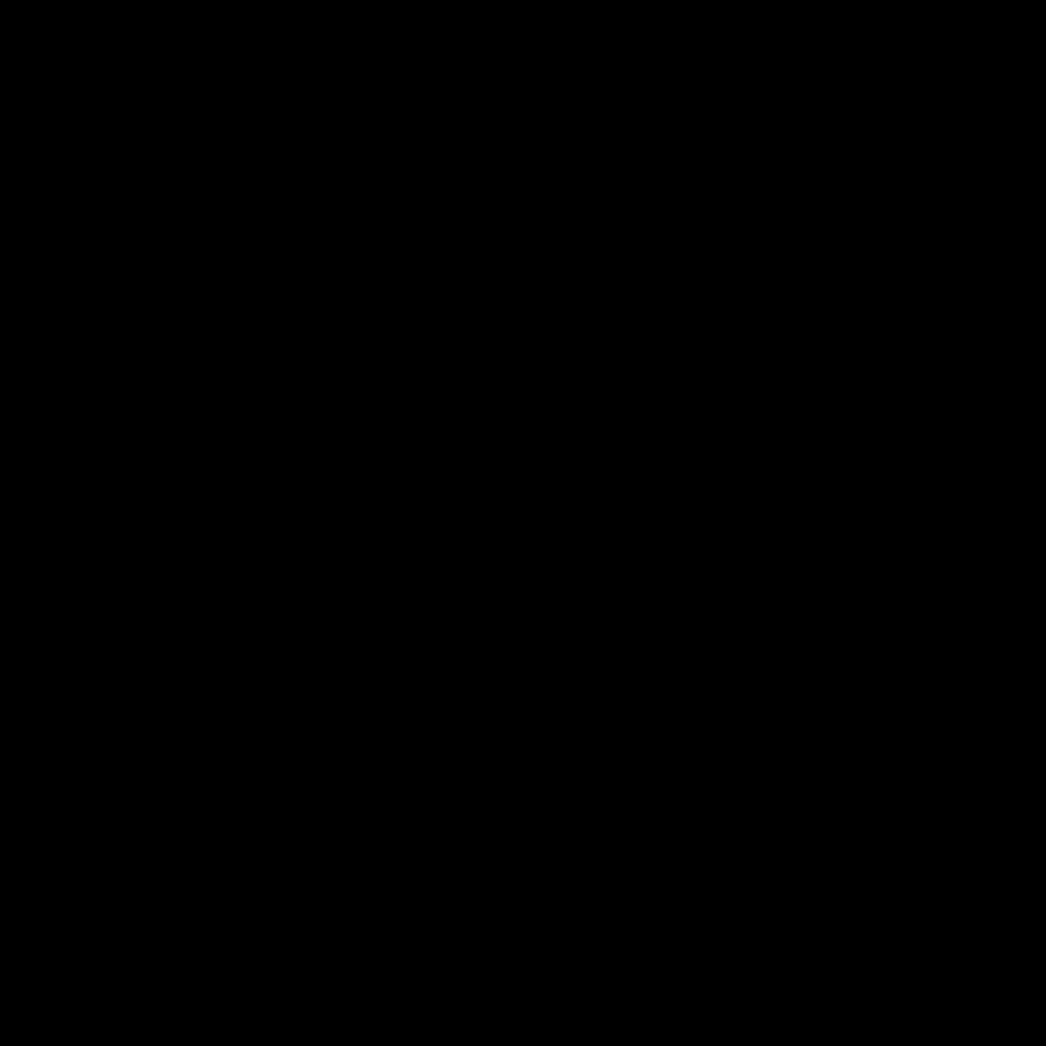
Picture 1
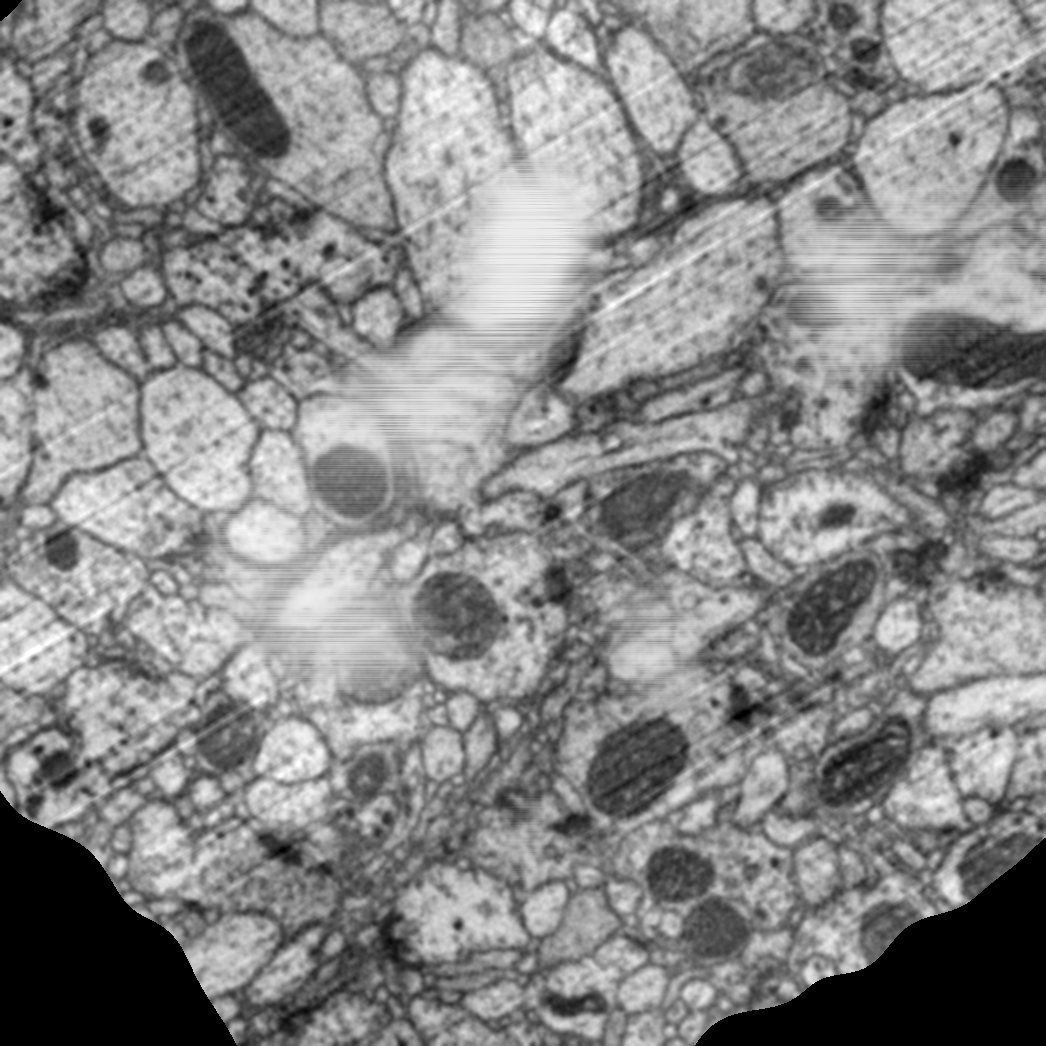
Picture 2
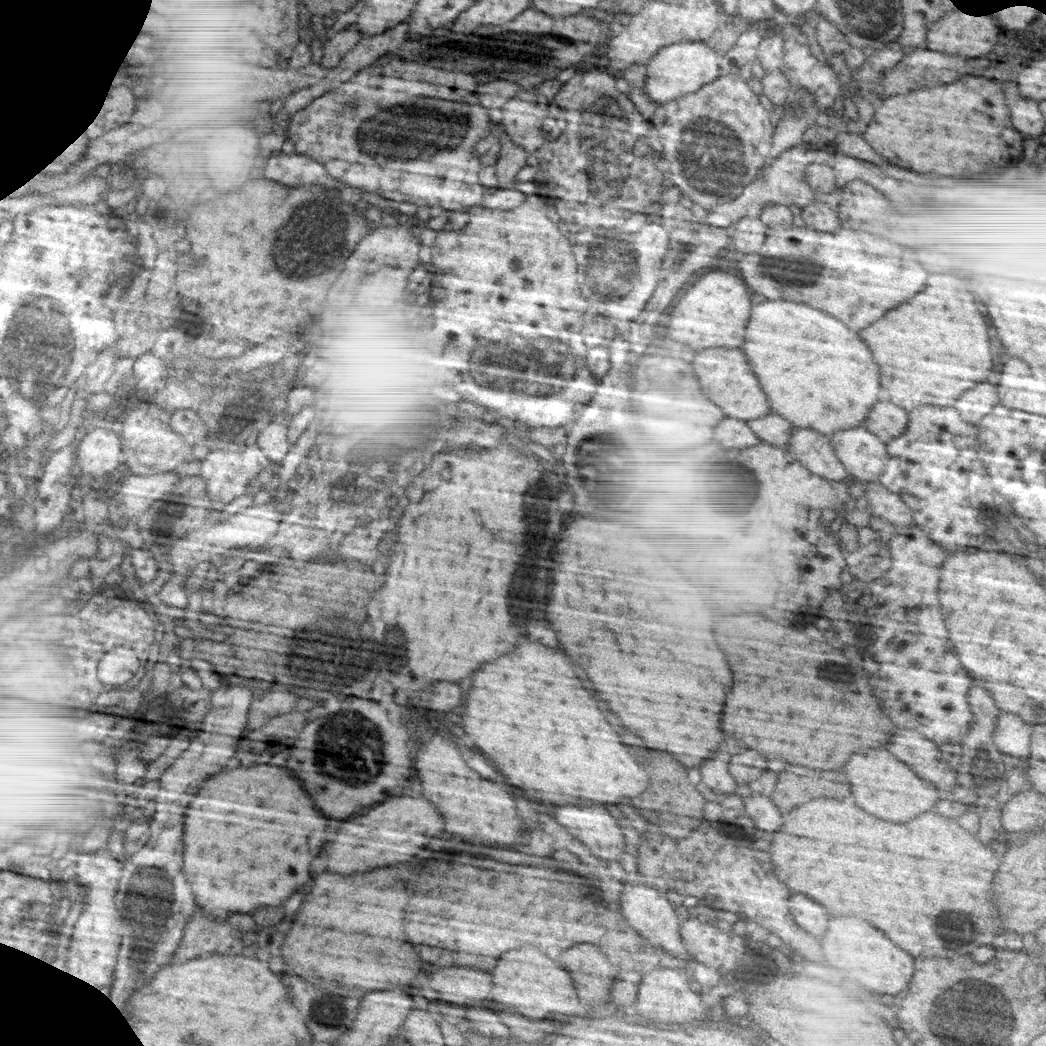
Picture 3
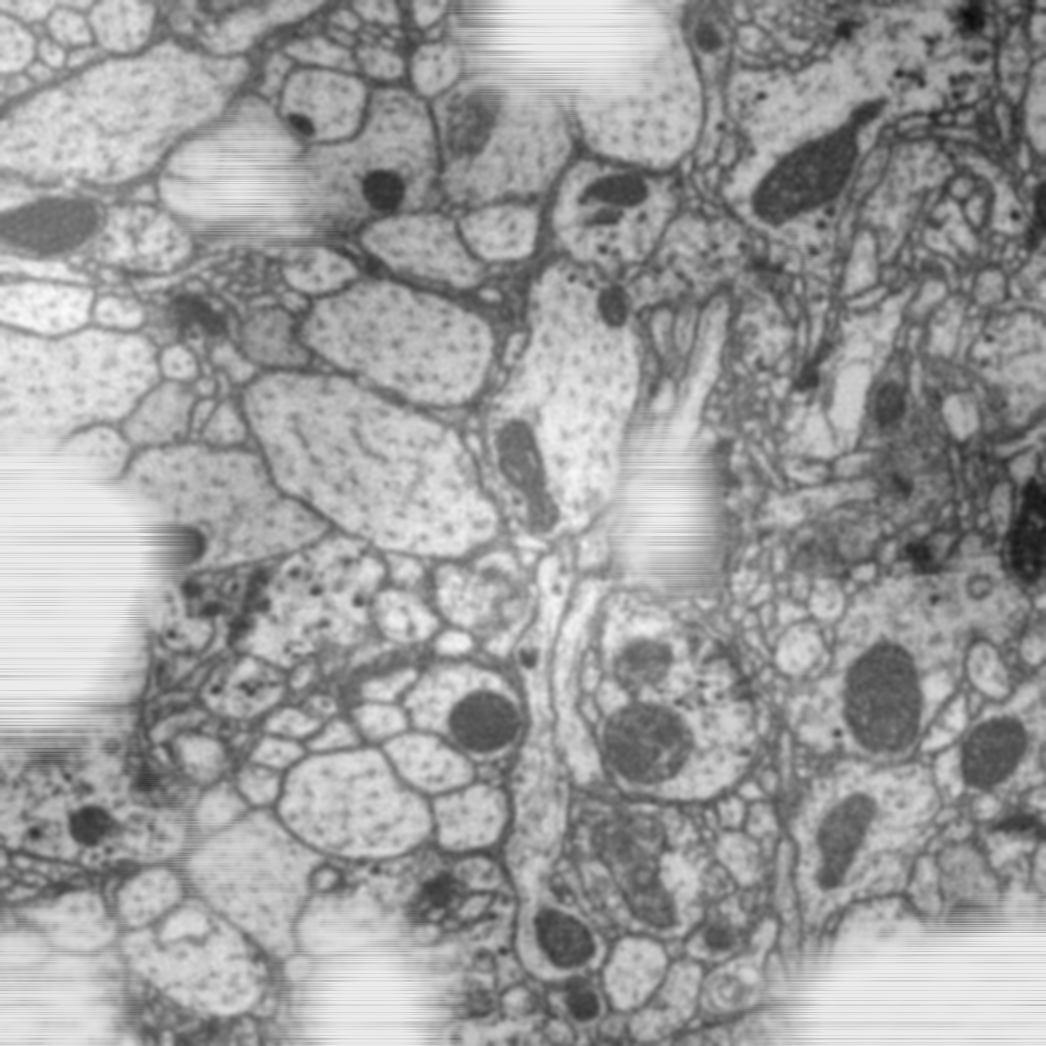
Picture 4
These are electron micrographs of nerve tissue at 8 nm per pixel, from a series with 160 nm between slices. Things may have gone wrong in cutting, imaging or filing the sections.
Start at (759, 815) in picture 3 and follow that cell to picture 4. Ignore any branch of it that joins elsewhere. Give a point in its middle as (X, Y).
(178, 363)

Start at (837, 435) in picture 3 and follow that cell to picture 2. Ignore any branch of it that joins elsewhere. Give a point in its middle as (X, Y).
(188, 350)

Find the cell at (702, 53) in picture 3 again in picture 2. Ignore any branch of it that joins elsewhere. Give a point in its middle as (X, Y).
(293, 751)

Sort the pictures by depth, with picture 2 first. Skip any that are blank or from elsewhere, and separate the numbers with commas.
2, 4, 3

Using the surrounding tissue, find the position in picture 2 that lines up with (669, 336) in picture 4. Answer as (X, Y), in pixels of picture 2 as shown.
(769, 360)

